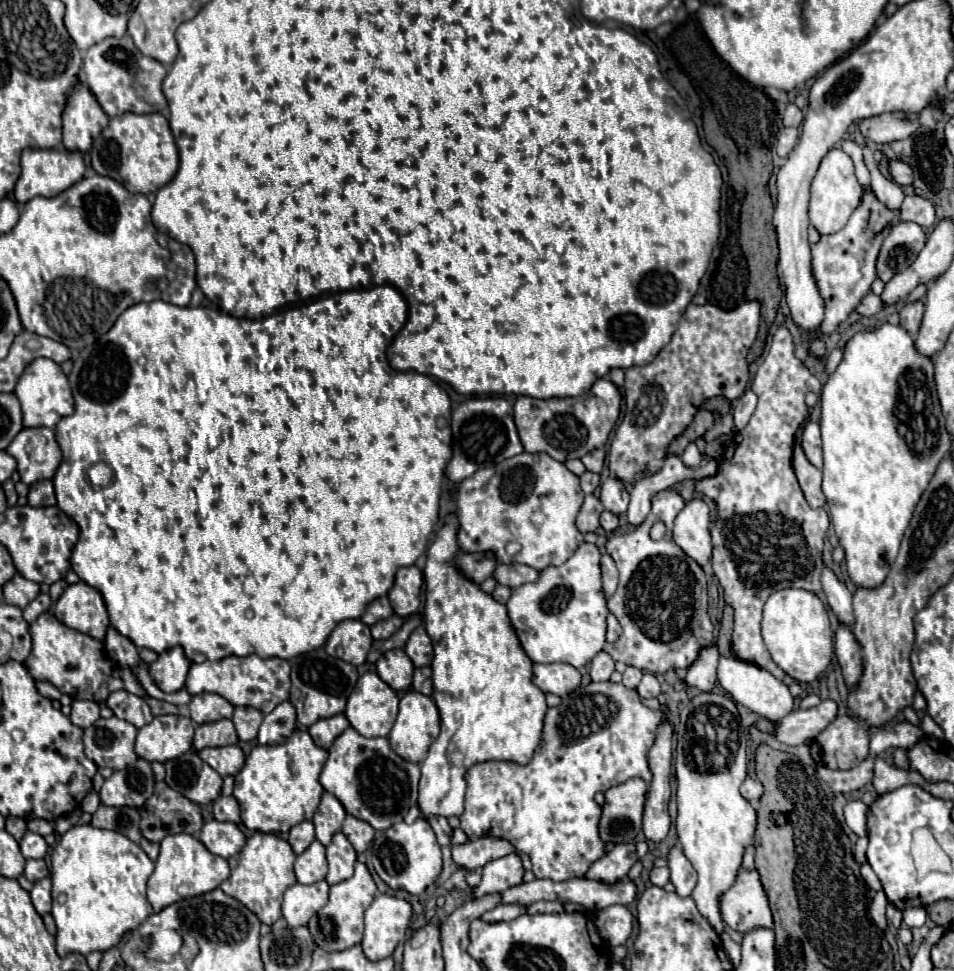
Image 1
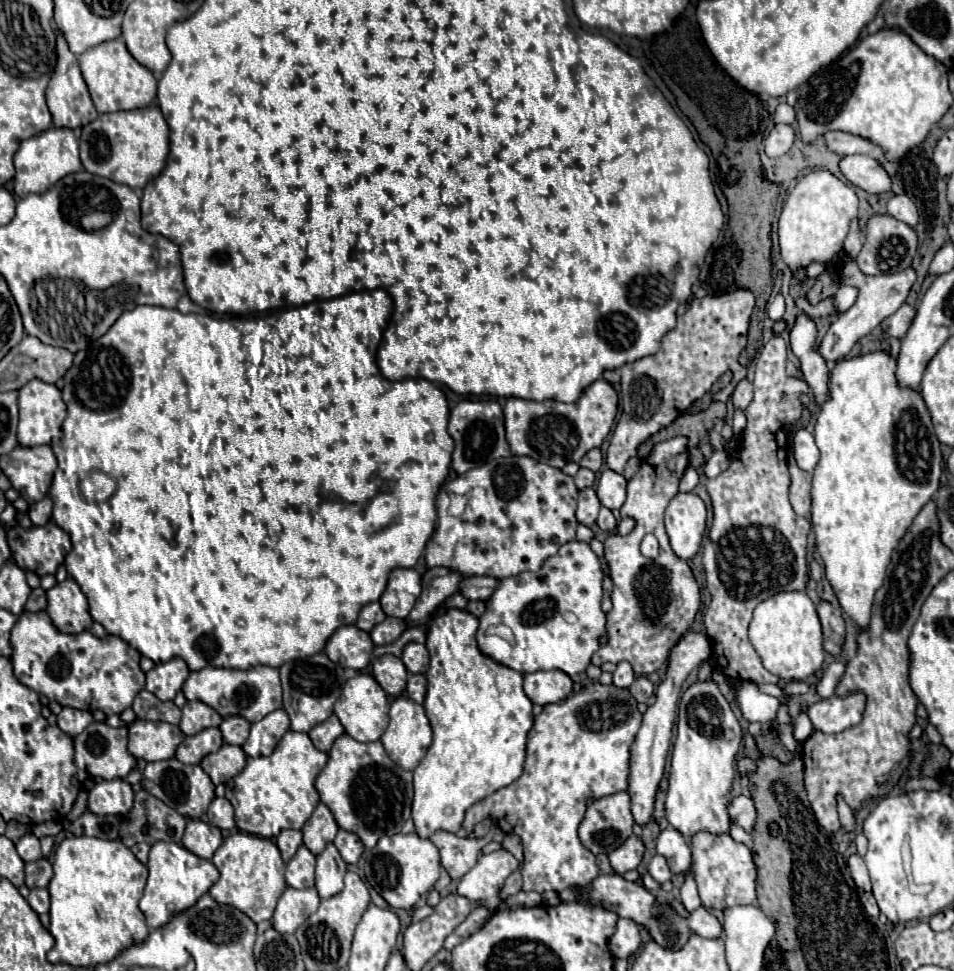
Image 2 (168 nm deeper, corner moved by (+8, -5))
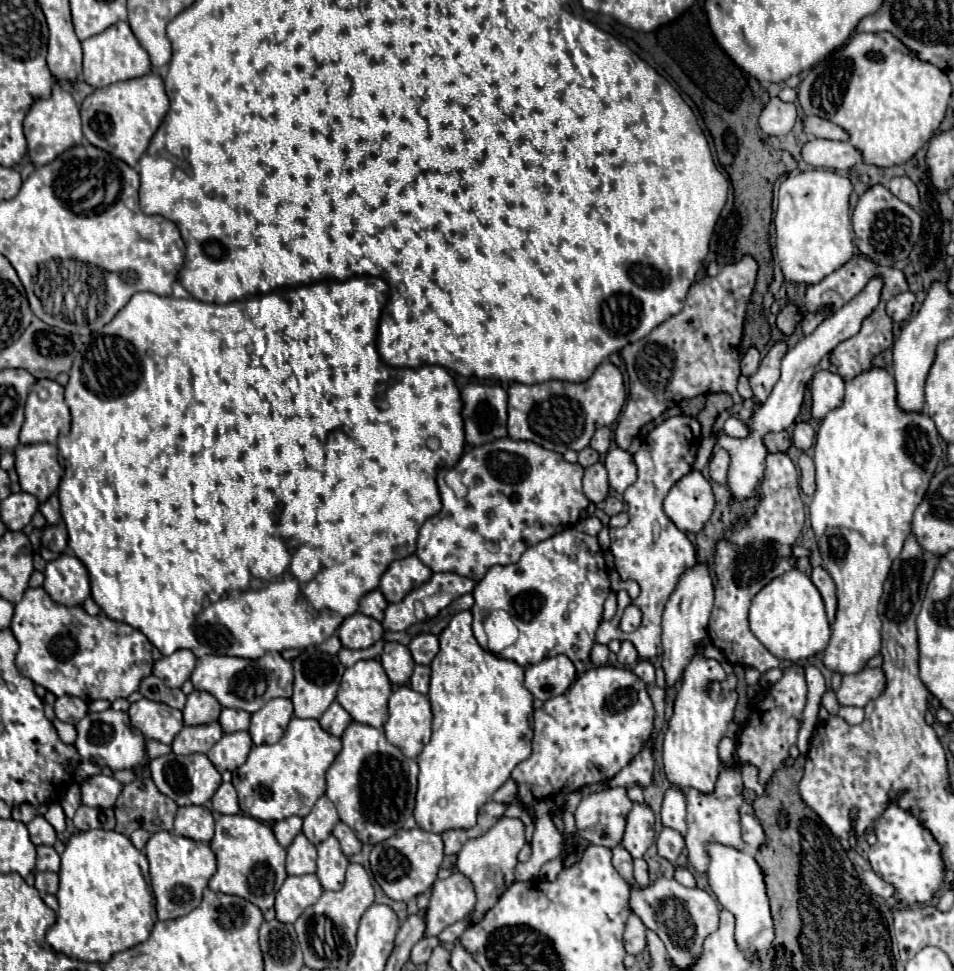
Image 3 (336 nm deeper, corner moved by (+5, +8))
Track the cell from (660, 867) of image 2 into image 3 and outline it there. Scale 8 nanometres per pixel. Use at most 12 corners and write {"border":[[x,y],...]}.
{"border":[[662,828],[658,854],[674,864],[686,844],[672,828]]}

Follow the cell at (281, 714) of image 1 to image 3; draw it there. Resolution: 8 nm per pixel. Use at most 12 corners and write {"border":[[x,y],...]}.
{"border":[[288,698],[252,714],[254,744],[276,744],[292,716]]}

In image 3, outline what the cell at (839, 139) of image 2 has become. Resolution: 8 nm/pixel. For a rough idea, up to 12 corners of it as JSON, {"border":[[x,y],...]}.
{"border":[[804,116],[806,134],[828,140],[848,140],[846,130],[818,118]]}

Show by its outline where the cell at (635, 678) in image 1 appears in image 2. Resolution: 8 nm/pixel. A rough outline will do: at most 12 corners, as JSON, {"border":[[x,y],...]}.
{"border":[[619,663],[613,673],[615,687],[629,687],[635,679],[631,665]]}

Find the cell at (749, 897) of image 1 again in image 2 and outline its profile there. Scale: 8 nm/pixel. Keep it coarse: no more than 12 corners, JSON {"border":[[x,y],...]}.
{"border":[[731,835],[691,839],[705,909],[753,905],[755,865]]}

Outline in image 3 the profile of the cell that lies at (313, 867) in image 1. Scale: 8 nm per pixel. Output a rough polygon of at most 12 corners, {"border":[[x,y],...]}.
{"border":[[304,834],[288,846],[290,876],[316,872],[316,846]]}

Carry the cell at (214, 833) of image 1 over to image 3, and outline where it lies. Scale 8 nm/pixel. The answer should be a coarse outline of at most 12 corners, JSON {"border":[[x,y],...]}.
{"border":[[182,806],[174,816],[174,834],[210,842],[212,812]]}

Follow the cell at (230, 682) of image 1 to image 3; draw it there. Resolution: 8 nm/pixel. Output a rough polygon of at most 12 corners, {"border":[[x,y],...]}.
{"border":[[204,656],[190,680],[252,714],[290,698],[292,660]]}

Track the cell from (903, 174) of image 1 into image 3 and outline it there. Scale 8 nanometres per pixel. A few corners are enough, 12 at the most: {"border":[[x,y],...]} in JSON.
{"border":[[810,138],[802,158],[814,168],[850,170],[860,152],[850,142]]}

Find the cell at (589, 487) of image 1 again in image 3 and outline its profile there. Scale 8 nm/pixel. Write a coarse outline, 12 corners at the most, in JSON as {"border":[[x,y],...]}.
{"border":[[586,446],[578,452],[578,462],[584,468],[600,460],[594,448]]}

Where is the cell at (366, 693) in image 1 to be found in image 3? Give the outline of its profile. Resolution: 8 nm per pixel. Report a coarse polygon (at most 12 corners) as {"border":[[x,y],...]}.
{"border":[[378,660],[346,668],[336,700],[382,728],[392,684]]}

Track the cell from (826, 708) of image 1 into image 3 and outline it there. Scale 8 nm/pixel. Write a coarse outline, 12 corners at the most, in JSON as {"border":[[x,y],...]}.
{"border":[[882,668],[842,678],[838,702],[866,706],[886,688]]}

